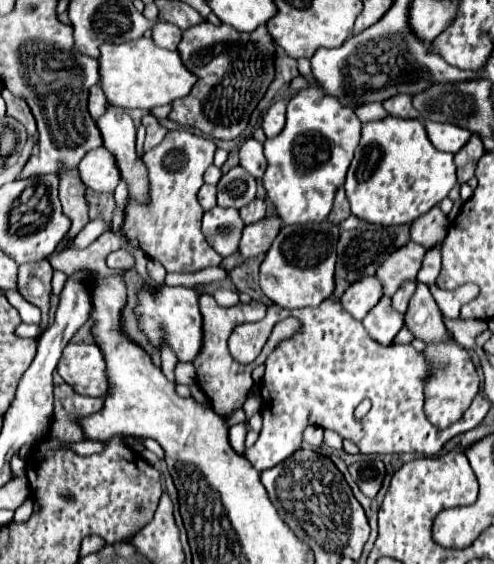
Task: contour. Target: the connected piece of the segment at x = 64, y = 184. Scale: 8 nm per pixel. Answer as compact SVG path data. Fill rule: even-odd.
M77 169L61 171L59 181L61 181L59 183L59 199L61 199L61 205L63 205L63 213L71 219L71 229L65 235L65 241L61 241L59 247L55 249L57 253L71 247L71 241L75 239L75 235L89 221L87 219L87 203L85 203L85 197L83 197L85 187L83 187L83 183L79 179L79 171Z

